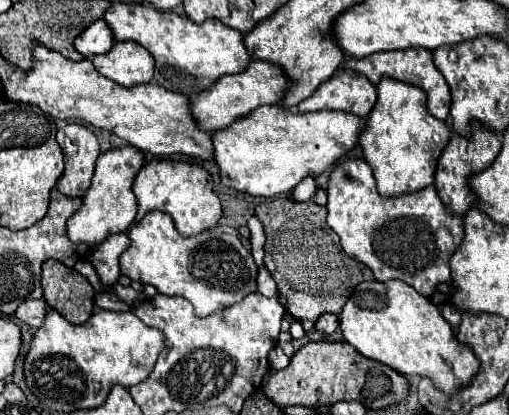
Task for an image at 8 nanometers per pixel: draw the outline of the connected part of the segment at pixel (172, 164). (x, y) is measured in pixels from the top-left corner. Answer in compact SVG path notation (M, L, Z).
M158 158L148 162L134 180L134 194L140 202L134 222L140 222L148 212L160 210L174 218L174 224L182 236L196 236L208 228L214 228L222 218L222 204L214 192L212 176L198 164Z

